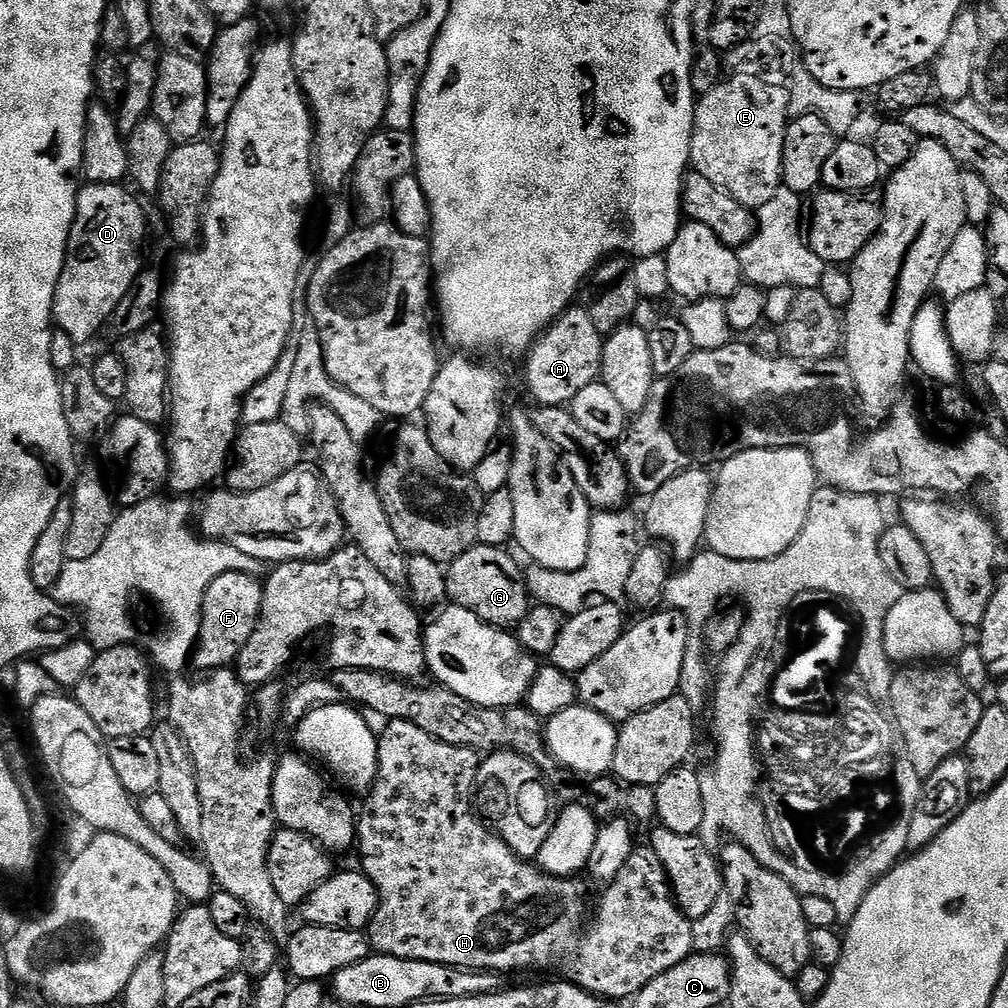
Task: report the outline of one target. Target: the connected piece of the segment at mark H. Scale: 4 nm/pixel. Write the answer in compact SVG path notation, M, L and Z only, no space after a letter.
M390 720L383 725L384 733L381 731L378 736L378 743L380 746L379 758L380 766L376 771L376 781L372 783L368 796L368 821L363 821L362 827L358 832L358 849L360 848L360 860L362 865L362 871L364 875L374 882L376 889L380 894L380 906L376 911L372 923L368 925L366 929L366 935L370 941L371 947L375 949L381 956L393 956L394 958L406 958L407 960L413 960L414 962L438 962L439 964L445 964L446 966L454 966L455 968L474 968L479 972L494 972L497 974L505 974L504 972L520 972L523 968L557 968L560 972L565 972L567 979L571 983L577 984L580 988L585 988L588 992L593 992L594 995L607 998L609 1001L615 1002L615 1000L627 1001L629 998L637 996L641 990L643 990L647 984L654 982L654 978L658 978L658 974L666 974L666 970L670 970L674 966L678 966L678 962L682 962L687 956L693 955L694 934L692 933L692 923L689 920L687 914L680 909L676 904L676 898L672 894L672 883L668 881L668 874L666 872L666 866L662 864L662 858L658 858L658 854L650 846L638 846L632 851L632 858L628 861L627 868L623 868L616 877L607 885L608 888L600 896L600 901L596 904L596 917L592 920L592 925L584 932L584 884L580 881L580 878L573 878L571 876L552 876L549 872L545 872L540 867L539 863L533 862L531 859L519 856L514 850L510 848L508 843L504 841L500 836L497 836L492 831L491 827L478 815L477 809L474 807L474 797L476 795L476 779L478 778L478 770L480 769L480 762L482 759L481 753L477 752L475 748L463 748L462 746L454 746L453 744L447 744L442 742L438 738L434 738L430 734L426 734L426 730L422 730L422 726L414 726L414 722L406 722L405 720Z

